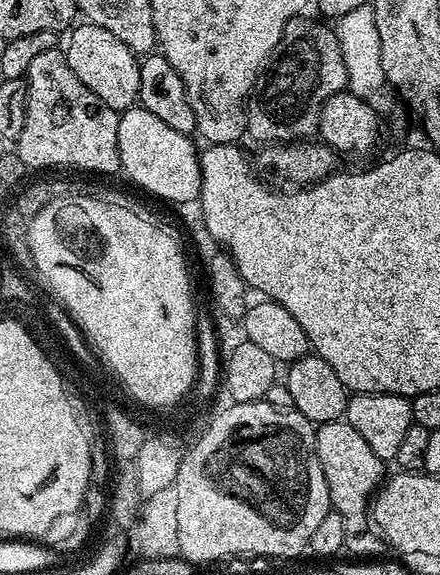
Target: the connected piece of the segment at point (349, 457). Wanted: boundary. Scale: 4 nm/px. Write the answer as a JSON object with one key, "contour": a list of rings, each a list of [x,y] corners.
{"contour":[[[343,419],[333,420],[327,424],[319,424],[315,427],[314,437],[316,438],[316,454],[320,458],[320,470],[324,470],[324,482],[328,486],[330,495],[330,507],[333,511],[339,512],[344,518],[346,527],[346,548],[359,548],[367,552],[367,557],[374,558],[381,548],[384,548],[383,541],[377,531],[362,532],[368,528],[368,513],[375,492],[378,491],[383,479],[384,462],[372,454],[368,442],[360,438],[357,430],[352,430],[350,423]]]}

